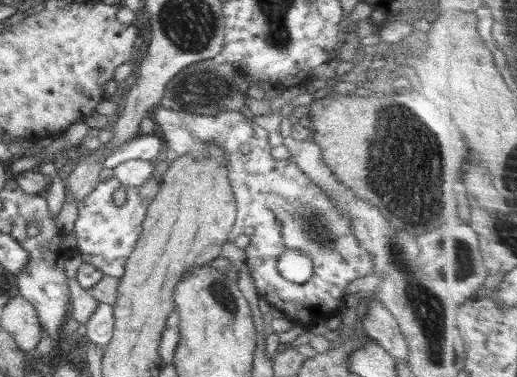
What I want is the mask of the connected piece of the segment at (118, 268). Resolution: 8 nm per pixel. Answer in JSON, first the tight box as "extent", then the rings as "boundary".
{"extent":[72,177,159,279],"boundary":[[[113,177],[106,181],[100,180],[89,196],[77,202],[78,218],[72,232],[78,242],[75,252],[81,256],[83,263],[99,268],[106,276],[119,279],[125,273],[126,262],[138,244],[148,206],[159,194],[157,181],[148,180],[144,186],[125,187],[126,200],[123,205],[116,206],[114,192],[122,186]]]}

